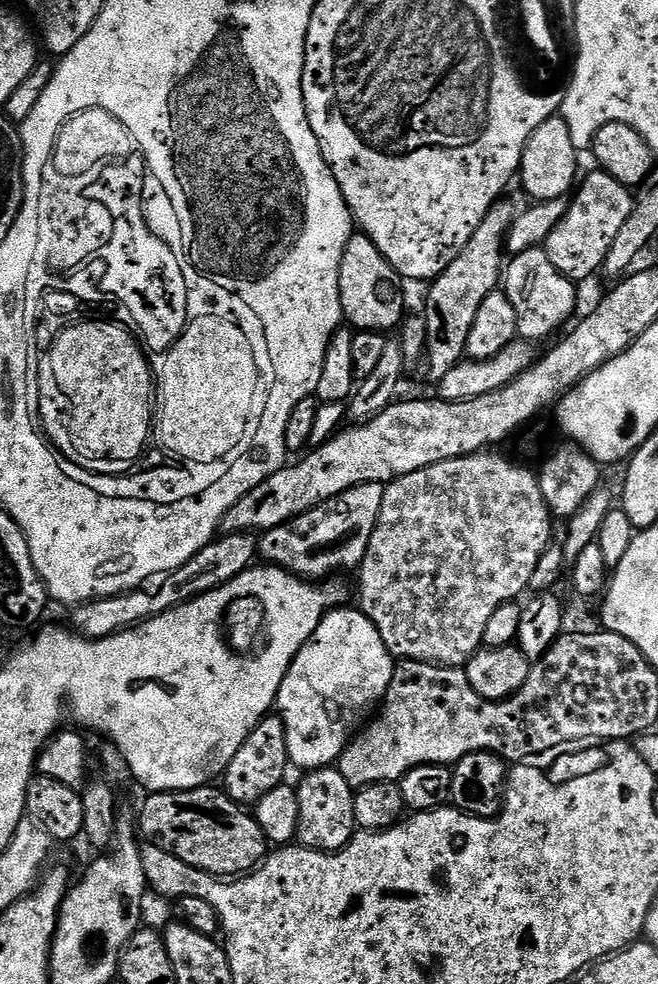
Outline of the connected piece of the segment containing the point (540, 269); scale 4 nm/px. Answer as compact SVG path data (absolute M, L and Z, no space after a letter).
M543 247L527 248L525 252L515 253L507 261L502 273L502 291L510 298L510 306L514 306L517 337L529 342L537 342L536 340L544 340L547 336L554 335L571 318L572 311L576 308L576 288L577 285L567 280L554 266L554 262L550 262Z

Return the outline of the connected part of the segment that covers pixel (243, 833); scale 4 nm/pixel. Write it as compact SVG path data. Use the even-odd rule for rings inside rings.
M219 787L191 788L185 792L153 792L145 797L140 816L138 812L138 828L143 839L182 858L182 862L190 862L190 866L198 870L221 878L236 878L251 873L269 855L270 845L255 815L247 807L233 802Z

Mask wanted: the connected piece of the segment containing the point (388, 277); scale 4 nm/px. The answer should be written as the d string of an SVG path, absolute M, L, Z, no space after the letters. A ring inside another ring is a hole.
M353 234L348 239L338 274L338 290L340 305L344 311L343 319L353 329L361 332L391 333L391 328L395 329L406 316L404 292L400 289L400 284L402 285L400 273L393 270L388 259L368 236Z

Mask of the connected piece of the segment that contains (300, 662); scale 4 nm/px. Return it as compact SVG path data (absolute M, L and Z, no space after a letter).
M341 606L327 612L322 622L318 622L314 634L310 634L302 650L298 650L298 654L293 658L286 678L282 678L282 686L276 695L275 707L286 730L289 761L295 767L297 764L298 767L304 768L303 770L335 765L357 731L356 723L368 711L371 713L388 693L393 667L393 654L386 646L386 642L382 642L382 634L378 634L374 622L370 622L367 614L352 606Z

